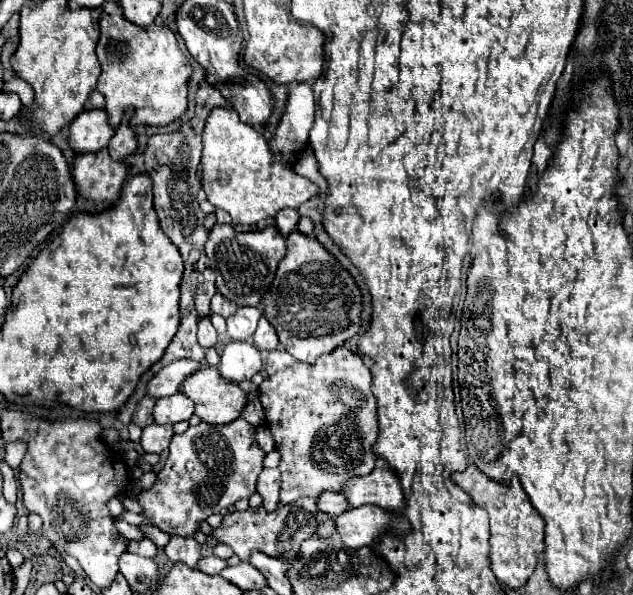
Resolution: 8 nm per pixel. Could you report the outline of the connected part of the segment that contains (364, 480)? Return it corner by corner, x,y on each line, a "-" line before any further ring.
374,469
368,475
352,477
342,483
342,493
352,507
364,503
378,505
382,509
400,509
404,507
404,495
392,469

